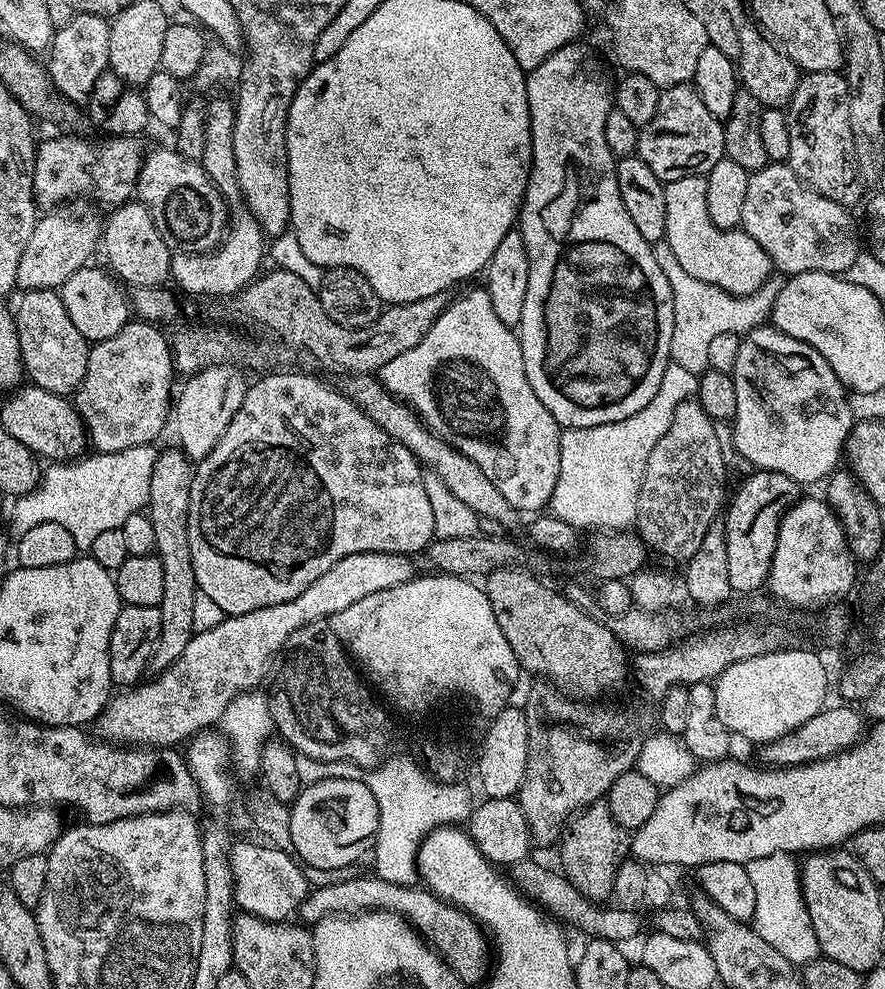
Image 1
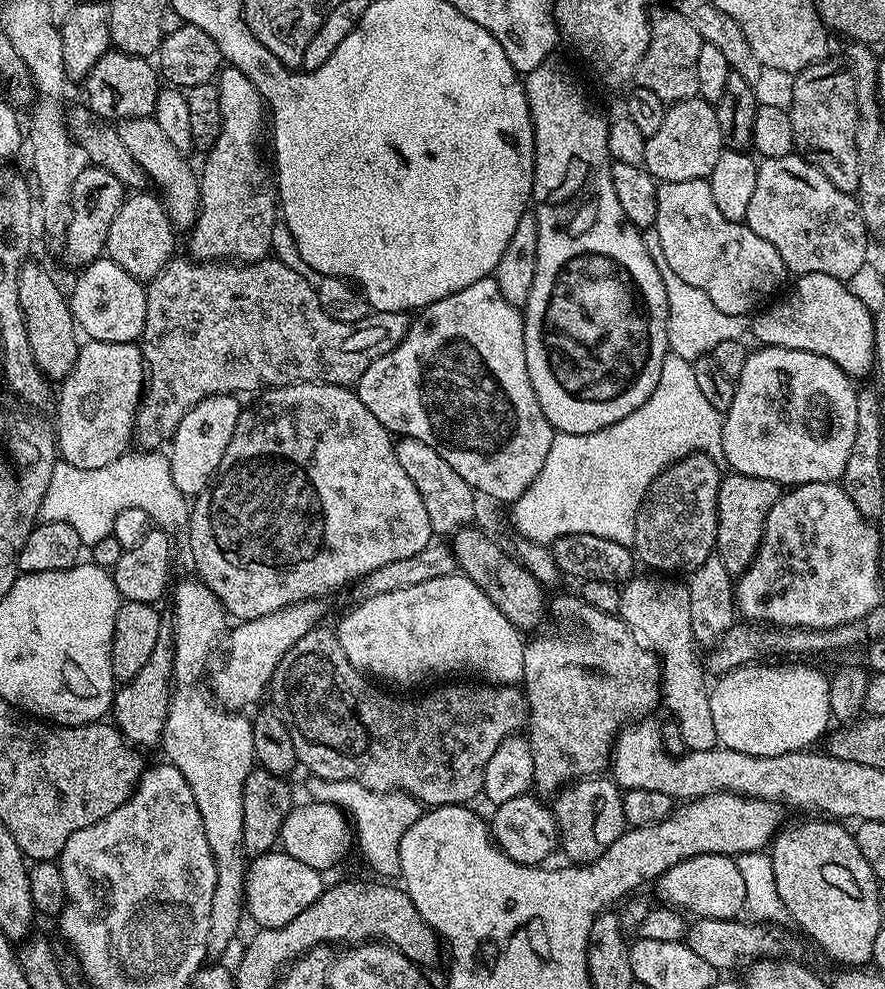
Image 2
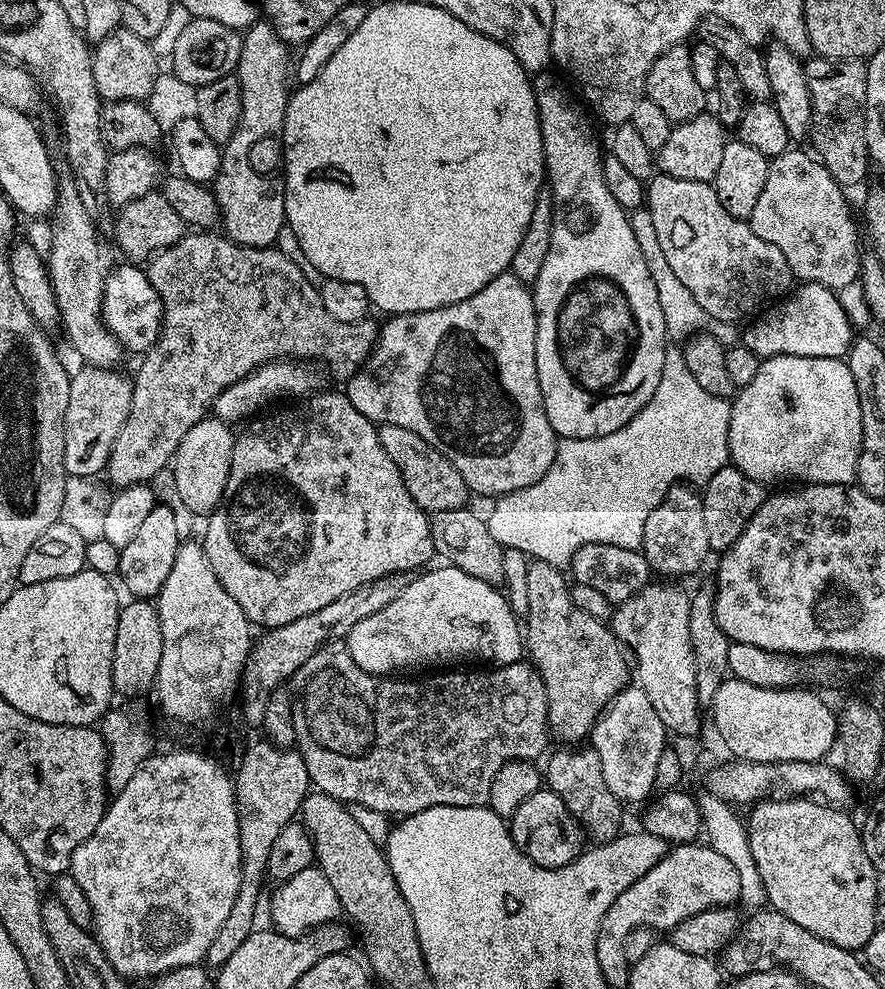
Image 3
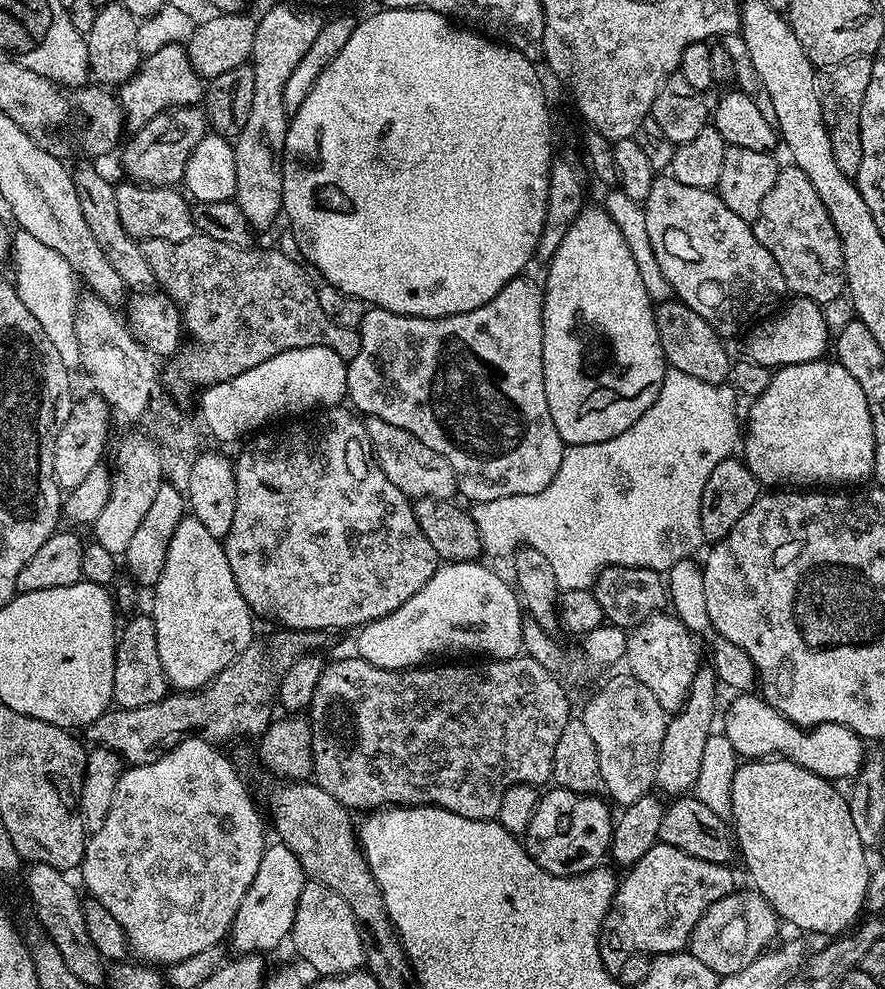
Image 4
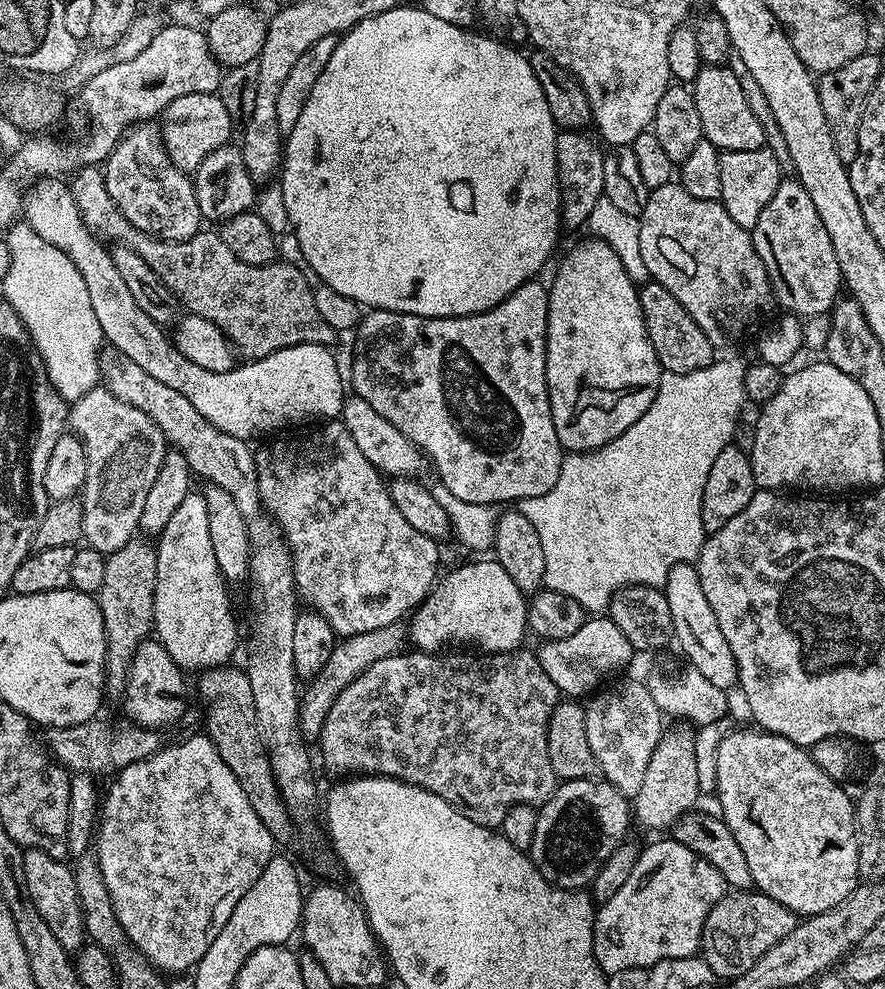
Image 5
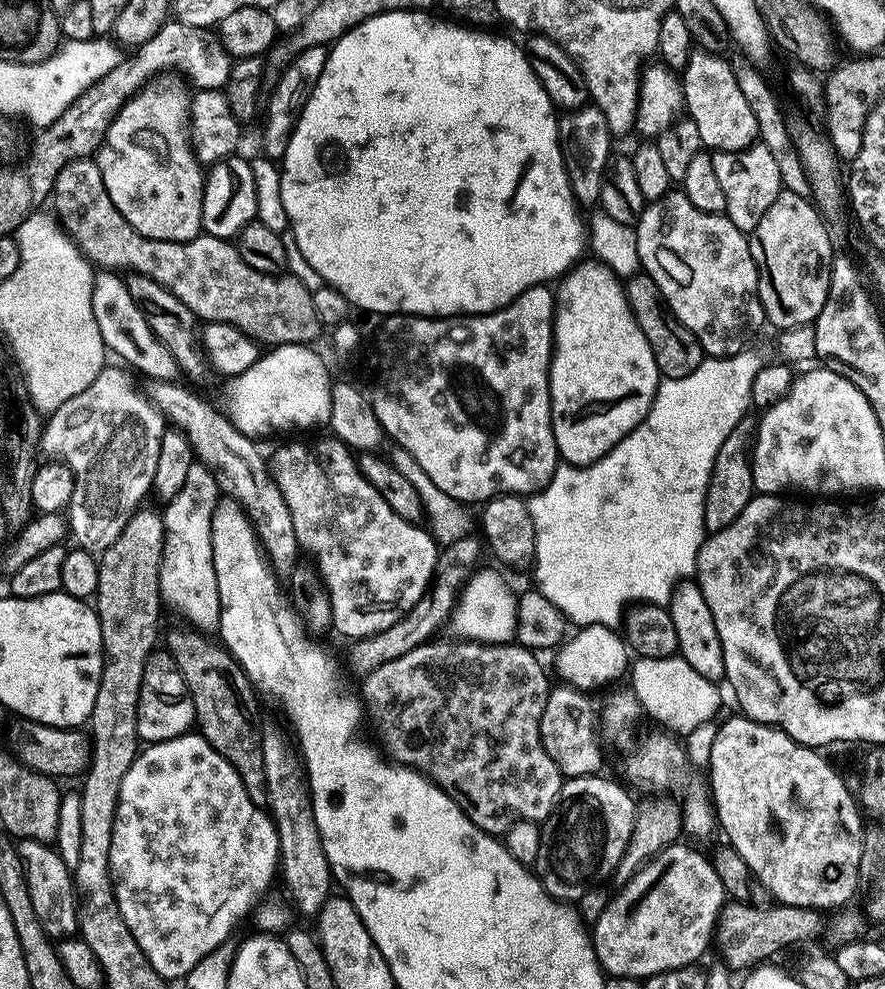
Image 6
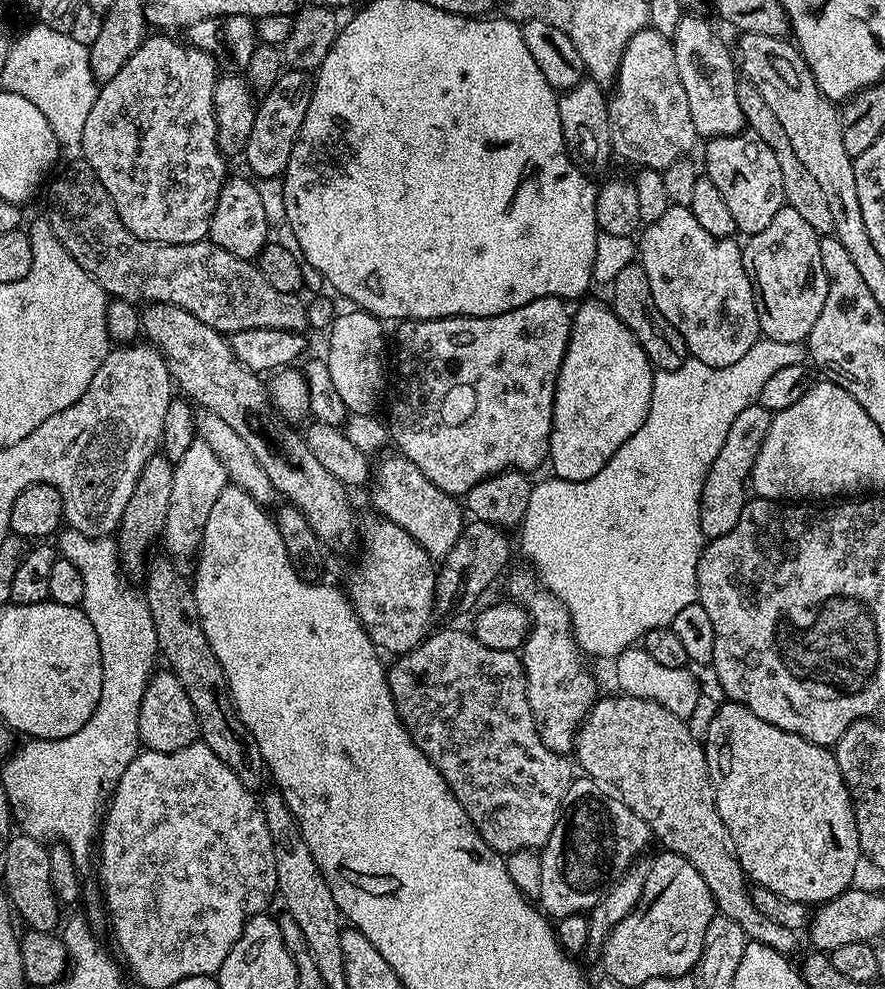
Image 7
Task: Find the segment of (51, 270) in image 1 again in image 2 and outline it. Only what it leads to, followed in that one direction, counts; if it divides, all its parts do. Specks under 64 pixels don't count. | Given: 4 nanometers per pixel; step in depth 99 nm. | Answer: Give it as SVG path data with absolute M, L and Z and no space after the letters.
M95 166L81 167L78 178L74 178L72 203L68 217L68 231L62 237L64 248L76 266L89 264L105 255L106 238L110 234L110 222L124 205L126 189L124 183L116 178L110 170Z

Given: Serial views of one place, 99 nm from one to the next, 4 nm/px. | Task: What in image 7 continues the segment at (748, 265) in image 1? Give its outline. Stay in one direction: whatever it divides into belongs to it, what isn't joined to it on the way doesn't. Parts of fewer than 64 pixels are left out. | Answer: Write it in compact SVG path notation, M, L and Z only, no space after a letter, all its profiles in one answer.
M673 204L638 236L638 262L646 270L658 310L682 334L689 357L715 368L738 362L762 336L756 289L744 265L741 245L736 242L710 234L683 204Z

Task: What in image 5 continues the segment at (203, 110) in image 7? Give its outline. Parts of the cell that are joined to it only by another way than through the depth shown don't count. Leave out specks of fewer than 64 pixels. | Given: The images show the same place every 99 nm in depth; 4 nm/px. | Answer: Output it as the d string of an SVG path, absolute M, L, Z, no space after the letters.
M155 123L137 124L125 132L116 144L116 149L108 155L102 165L104 185L114 202L117 212L140 232L156 236L159 240L188 240L202 228L202 217L198 210L196 185L193 177L178 166L174 166L164 148L164 138Z

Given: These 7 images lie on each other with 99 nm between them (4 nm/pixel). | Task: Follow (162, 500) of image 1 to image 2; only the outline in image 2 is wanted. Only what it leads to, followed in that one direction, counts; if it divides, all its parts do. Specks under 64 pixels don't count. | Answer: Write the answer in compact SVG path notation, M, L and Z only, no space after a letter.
M161 623L158 639L154 642L154 651L150 654L150 662L134 674L123 686L117 687L112 697L110 709L111 719L119 728L129 744L147 750L161 743L164 739L164 727L168 717L168 703L172 697L172 671L174 670L174 634L172 624Z

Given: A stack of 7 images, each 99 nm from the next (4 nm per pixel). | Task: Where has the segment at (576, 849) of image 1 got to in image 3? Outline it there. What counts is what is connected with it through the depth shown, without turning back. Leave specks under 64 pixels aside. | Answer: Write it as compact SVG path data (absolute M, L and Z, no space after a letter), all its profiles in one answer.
M560 746L560 749L549 755L548 774L546 770L546 786L562 802L566 802L566 810L572 812L577 824L584 829L593 841L607 842L621 835L620 823L624 820L622 802L606 786L606 778L602 778L602 762L598 762L596 749L591 746Z

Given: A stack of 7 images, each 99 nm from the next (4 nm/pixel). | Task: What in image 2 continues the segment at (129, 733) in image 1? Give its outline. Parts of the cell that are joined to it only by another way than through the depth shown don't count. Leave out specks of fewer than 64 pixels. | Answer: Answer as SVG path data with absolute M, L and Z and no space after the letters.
M323 599L303 600L297 604L286 606L282 610L278 610L274 614L266 614L266 618L254 618L253 620L245 620L237 623L235 627L227 633L226 648L228 644L228 653L224 656L224 665L213 671L210 676L210 688L214 693L215 699L219 701L223 707L229 710L244 710L247 704L255 705L260 695L269 691L272 675L278 666L280 659L284 657L294 646L294 642L298 642L298 638L302 638L302 634L306 634L311 628L317 627L321 623L320 620L324 616Z

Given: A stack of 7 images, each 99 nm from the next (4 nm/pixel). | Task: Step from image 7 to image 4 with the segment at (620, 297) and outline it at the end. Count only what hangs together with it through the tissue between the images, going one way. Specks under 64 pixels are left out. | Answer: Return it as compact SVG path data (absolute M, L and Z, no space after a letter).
M675 298L668 299L664 303L657 303L656 325L660 327L660 345L664 351L664 359L669 369L690 374L694 378L702 378L702 382L711 384L725 383L731 377L733 357L728 357L728 348L725 341L690 306L681 304Z

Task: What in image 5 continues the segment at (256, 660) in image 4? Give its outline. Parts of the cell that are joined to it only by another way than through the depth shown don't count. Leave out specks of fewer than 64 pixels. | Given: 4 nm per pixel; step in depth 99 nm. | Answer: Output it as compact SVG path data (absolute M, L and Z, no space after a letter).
M93 718L78 726L47 729L46 748L54 757L55 763L63 766L69 773L108 772L130 766L139 760L153 756L165 747L161 733L154 728L143 728L140 724L123 722L124 724L107 724L101 718Z

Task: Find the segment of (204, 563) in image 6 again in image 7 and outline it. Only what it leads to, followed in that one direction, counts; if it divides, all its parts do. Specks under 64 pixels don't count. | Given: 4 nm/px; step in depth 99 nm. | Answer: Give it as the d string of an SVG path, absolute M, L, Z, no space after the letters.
M199 438L182 454L182 458L174 464L174 487L170 493L170 510L166 513L166 526L162 544L168 547L167 555L195 557L204 543L206 520L210 518L210 510L214 510L214 502L218 502L218 494L227 488L230 481L226 466L214 454L214 450Z

